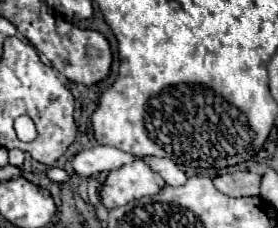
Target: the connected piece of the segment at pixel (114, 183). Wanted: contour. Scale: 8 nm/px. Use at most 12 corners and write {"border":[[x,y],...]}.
{"border":[[147,163],[109,171],[99,197],[107,209],[155,195],[163,177]]}

